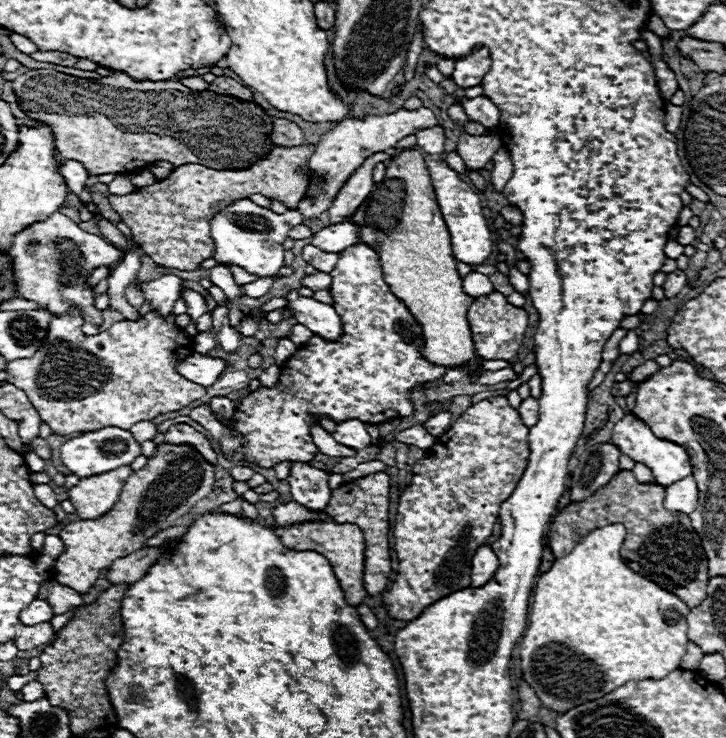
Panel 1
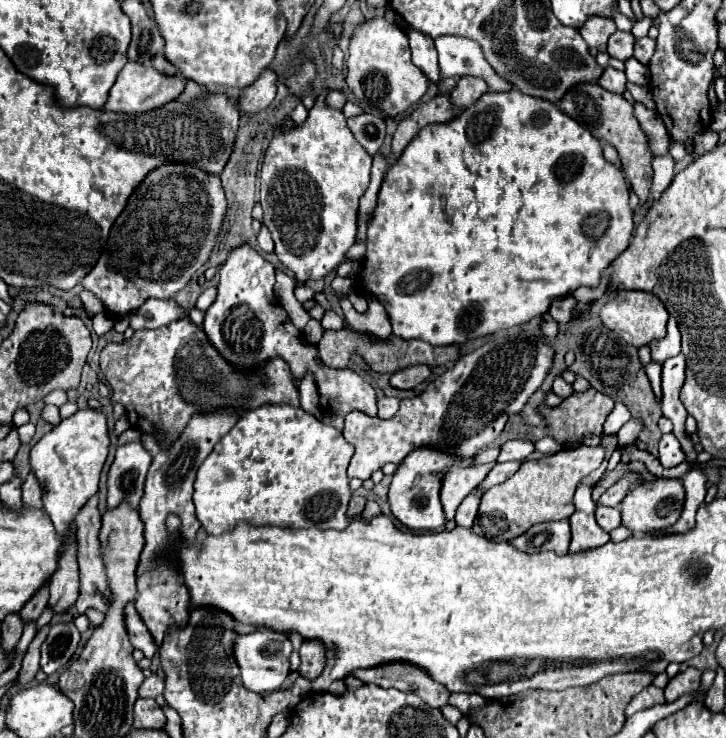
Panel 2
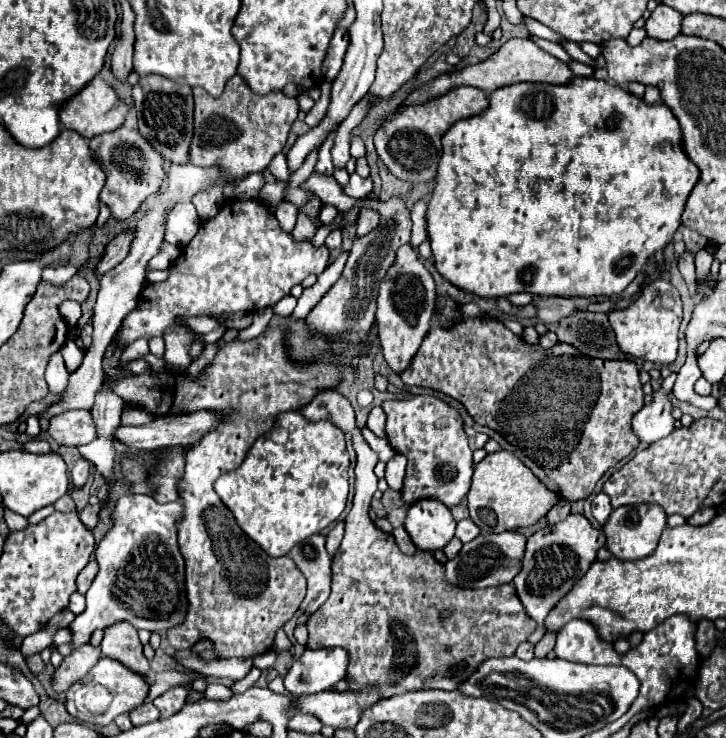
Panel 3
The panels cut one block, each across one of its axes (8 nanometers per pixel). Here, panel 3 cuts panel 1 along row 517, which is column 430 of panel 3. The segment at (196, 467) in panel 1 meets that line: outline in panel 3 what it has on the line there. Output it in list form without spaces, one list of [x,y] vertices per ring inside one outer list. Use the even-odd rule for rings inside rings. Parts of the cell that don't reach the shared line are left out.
[[[460,86],[440,98],[426,102],[424,106],[408,106],[398,114],[388,114],[374,134],[378,156],[398,180],[408,182],[410,186],[430,184],[436,180],[436,170],[442,156],[442,142],[440,142],[442,136],[458,120],[480,114],[486,108],[488,108],[488,98],[484,96],[482,90]]]

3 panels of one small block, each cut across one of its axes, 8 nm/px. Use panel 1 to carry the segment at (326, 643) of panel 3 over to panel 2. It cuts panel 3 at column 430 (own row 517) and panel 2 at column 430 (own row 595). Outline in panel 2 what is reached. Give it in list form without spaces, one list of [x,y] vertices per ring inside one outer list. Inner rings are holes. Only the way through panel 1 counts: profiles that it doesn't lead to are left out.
[[[388,662],[376,668],[368,668],[368,670],[360,668],[354,672],[354,676],[358,676],[364,684],[374,682],[384,688],[396,688],[400,692],[414,694],[432,708],[440,708],[448,704],[448,698],[450,698],[450,692],[444,684],[436,682],[426,670],[418,666],[414,668],[408,662],[400,662],[400,664]]]

